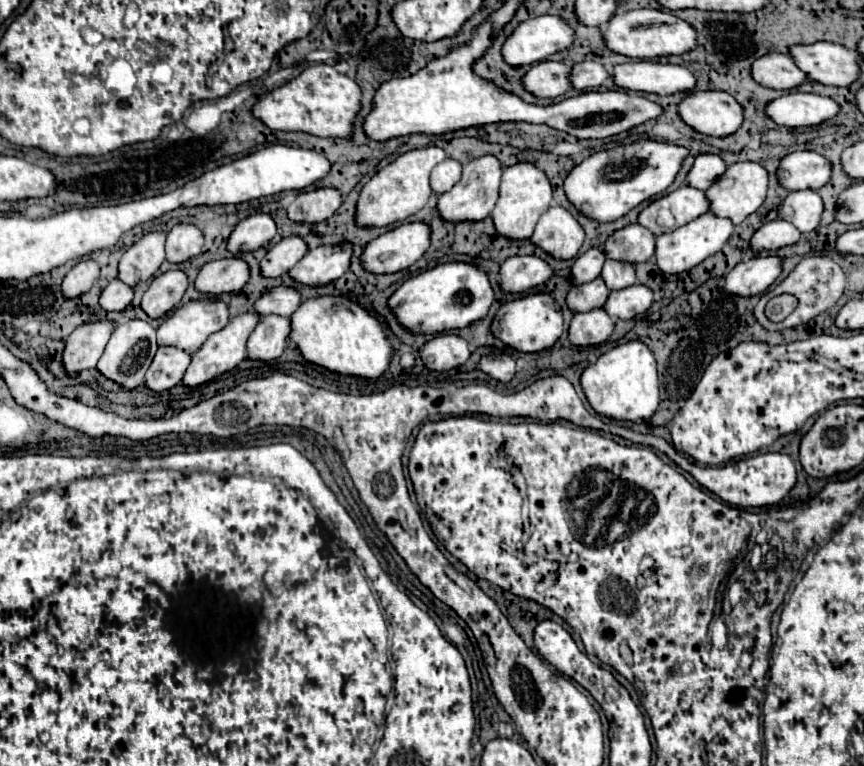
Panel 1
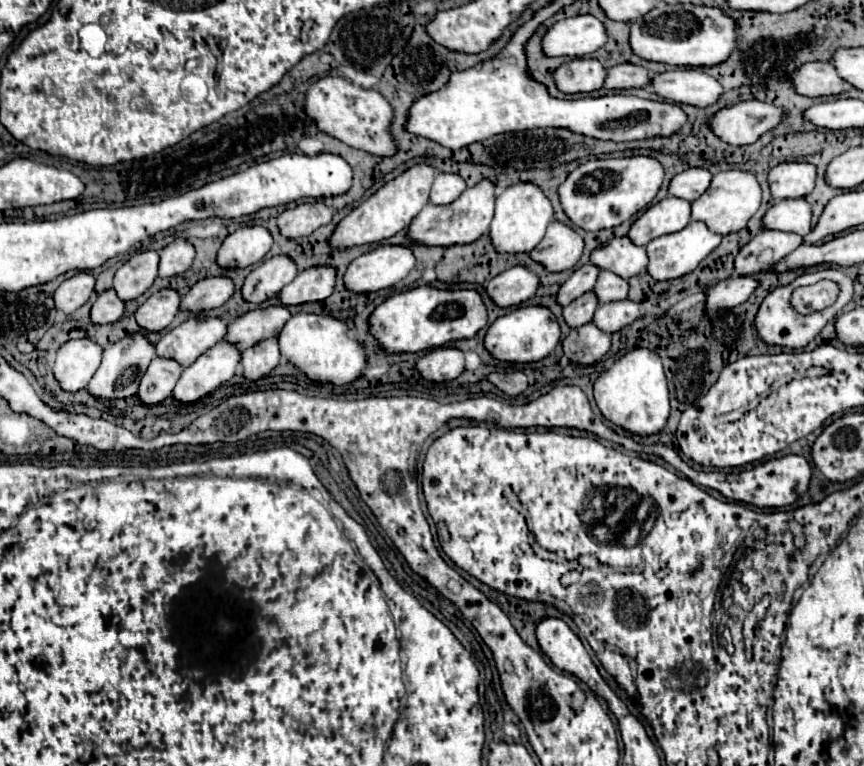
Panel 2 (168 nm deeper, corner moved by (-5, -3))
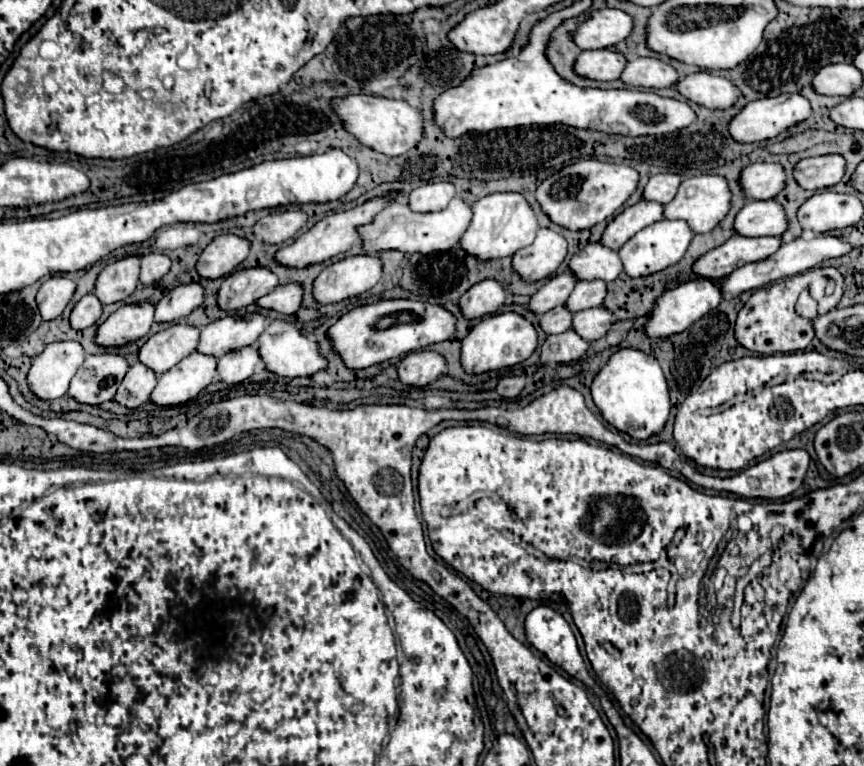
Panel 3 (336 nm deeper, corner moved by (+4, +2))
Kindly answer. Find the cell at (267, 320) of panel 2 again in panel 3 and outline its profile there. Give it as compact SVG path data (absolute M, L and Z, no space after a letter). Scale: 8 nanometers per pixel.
M259 312L245 316L225 316L203 326L197 350L221 358L231 350L255 344L261 332L267 328L267 318Z

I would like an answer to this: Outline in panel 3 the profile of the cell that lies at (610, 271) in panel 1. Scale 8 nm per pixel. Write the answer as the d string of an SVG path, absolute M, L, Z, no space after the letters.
M579 280L575 290L571 292L567 304L569 310L575 314L579 310L585 308L593 308L593 306L601 306L603 300L607 296L607 284L603 280Z

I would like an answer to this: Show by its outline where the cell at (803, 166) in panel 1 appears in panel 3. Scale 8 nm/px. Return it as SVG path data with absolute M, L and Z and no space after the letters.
M777 162L749 164L741 172L741 184L749 200L769 200L775 198L787 182L787 172Z

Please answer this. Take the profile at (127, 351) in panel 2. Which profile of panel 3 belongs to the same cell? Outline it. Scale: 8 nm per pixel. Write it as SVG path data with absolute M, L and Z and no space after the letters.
M115 352L87 354L83 366L71 380L69 394L83 404L103 404L113 400L119 384L129 370L125 356Z

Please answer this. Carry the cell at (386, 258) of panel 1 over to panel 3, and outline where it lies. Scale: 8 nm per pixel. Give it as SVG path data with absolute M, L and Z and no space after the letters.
M371 254L347 256L329 264L315 280L313 296L321 304L341 302L371 290L383 272L383 262Z

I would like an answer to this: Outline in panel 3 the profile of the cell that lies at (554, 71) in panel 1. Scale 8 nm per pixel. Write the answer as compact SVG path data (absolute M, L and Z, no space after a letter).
M585 50L577 56L573 70L581 78L589 80L617 80L625 68L625 56L609 50Z

